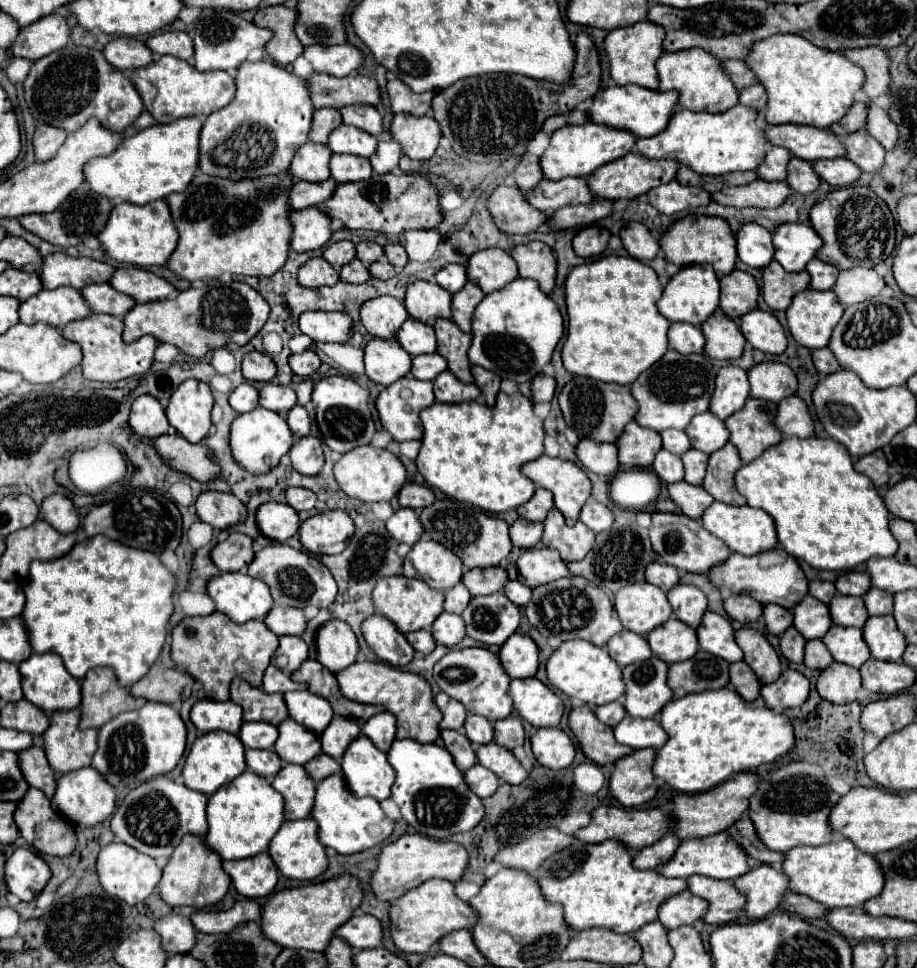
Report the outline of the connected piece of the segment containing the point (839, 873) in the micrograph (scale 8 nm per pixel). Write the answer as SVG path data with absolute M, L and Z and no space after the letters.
M838 838L822 846L798 846L786 852L782 870L790 878L792 892L806 894L828 908L840 906L862 906L866 900L878 896L884 888L884 872L880 862L862 850L858 850L852 840Z

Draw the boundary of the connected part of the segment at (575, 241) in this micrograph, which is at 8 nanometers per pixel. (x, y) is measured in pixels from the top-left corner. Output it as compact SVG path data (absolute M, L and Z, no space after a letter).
M586 226L572 238L572 248L582 258L596 258L608 246L610 232L602 226Z

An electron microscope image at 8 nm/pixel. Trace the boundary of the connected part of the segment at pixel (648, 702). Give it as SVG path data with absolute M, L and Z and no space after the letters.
M656 656L622 668L626 684L624 708L630 716L651 719L670 702L672 690L666 684L666 670L668 664Z

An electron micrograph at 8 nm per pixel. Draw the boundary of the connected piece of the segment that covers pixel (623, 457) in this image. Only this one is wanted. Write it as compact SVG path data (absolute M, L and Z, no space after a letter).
M632 420L616 440L616 446L618 446L620 466L626 466L626 468L650 466L656 452L662 448L662 440L660 440L660 434L656 434L654 430L642 428Z

